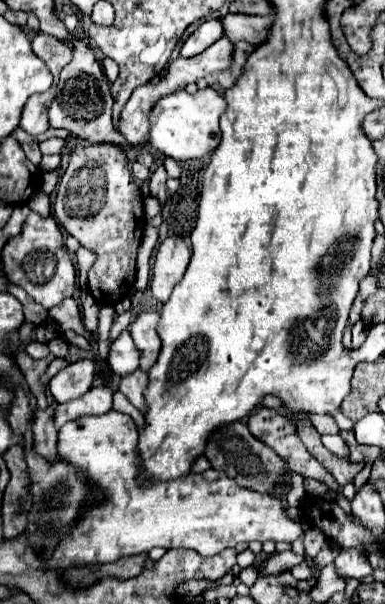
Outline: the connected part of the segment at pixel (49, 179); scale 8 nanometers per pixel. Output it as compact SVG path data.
M60 167L54 171L45 172L42 177L40 190L46 194L52 193L58 185L60 175Z

